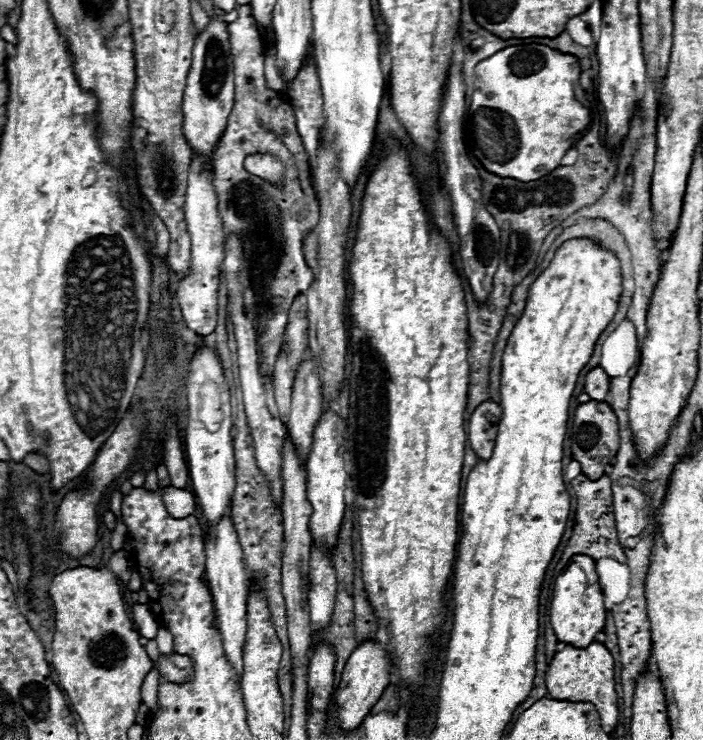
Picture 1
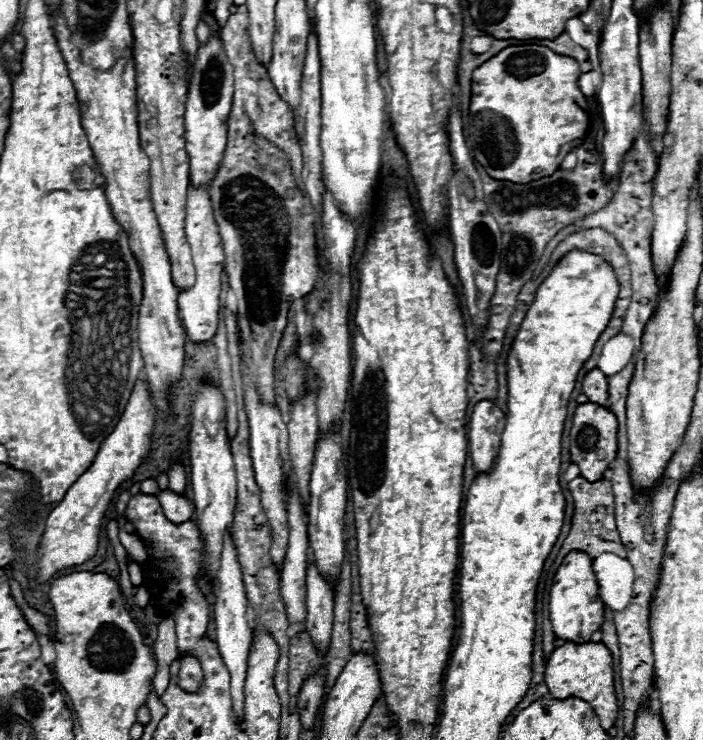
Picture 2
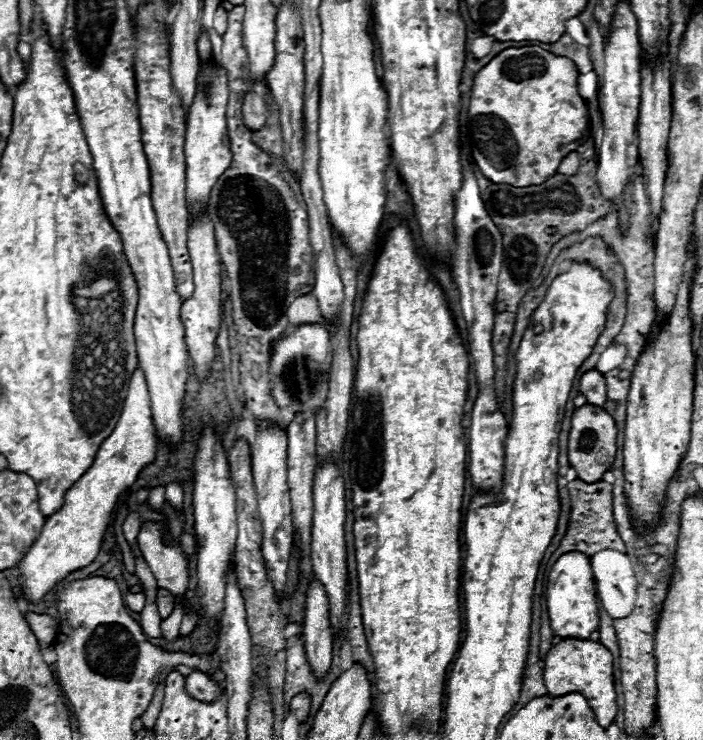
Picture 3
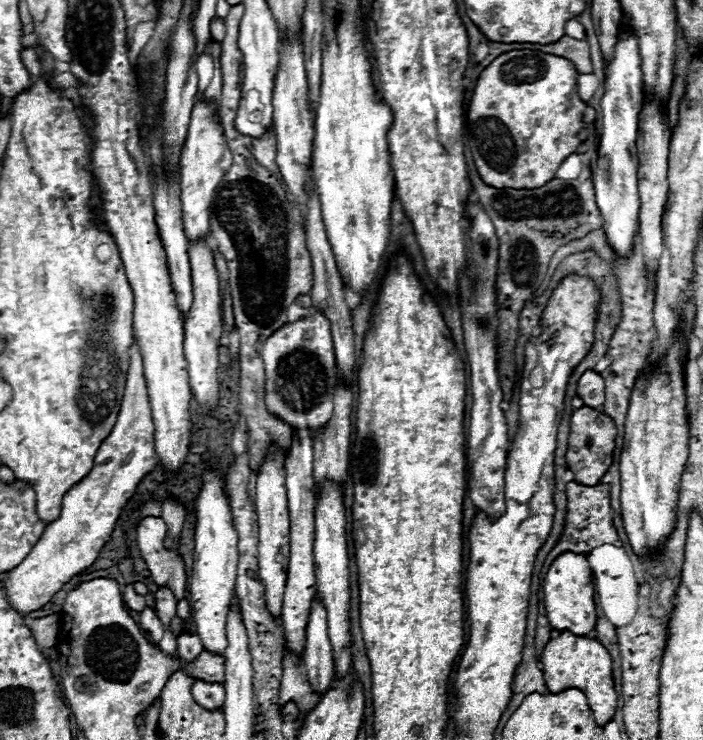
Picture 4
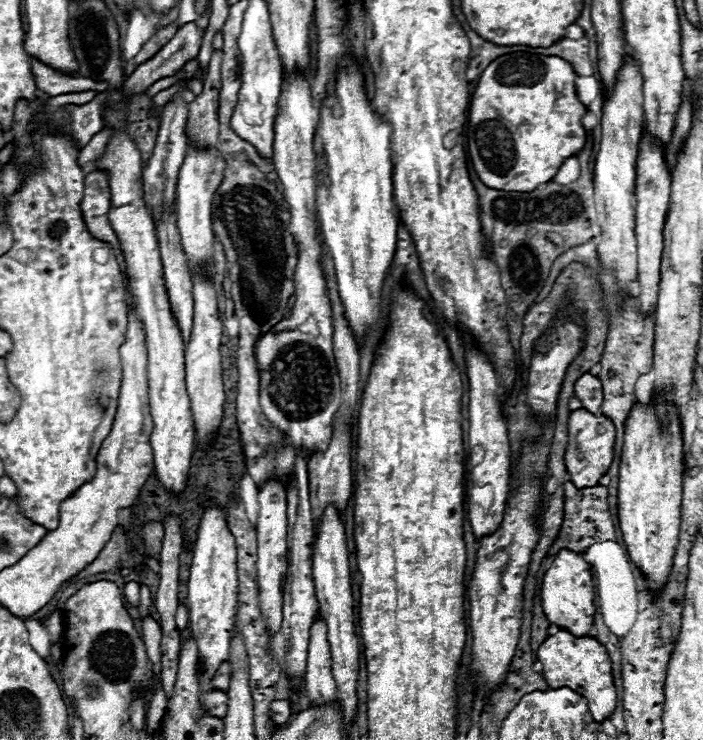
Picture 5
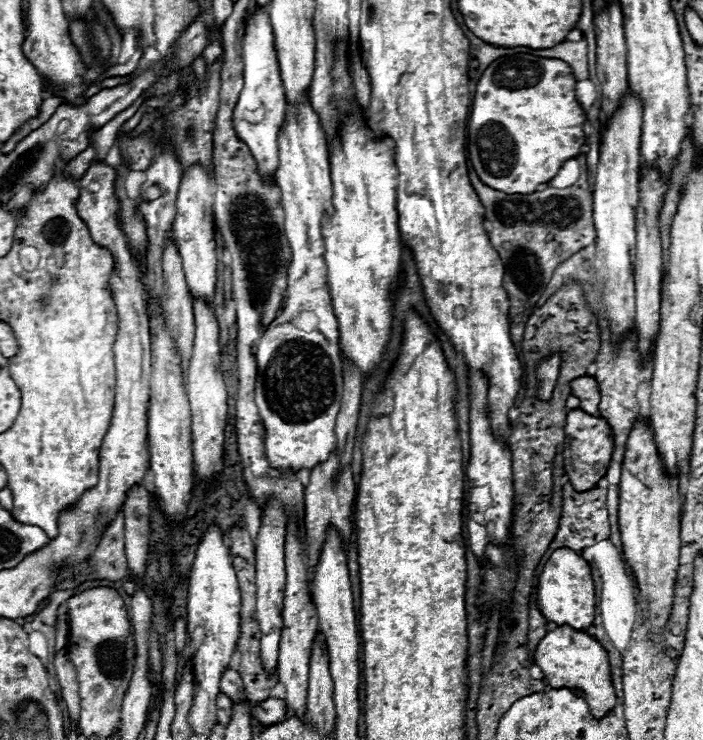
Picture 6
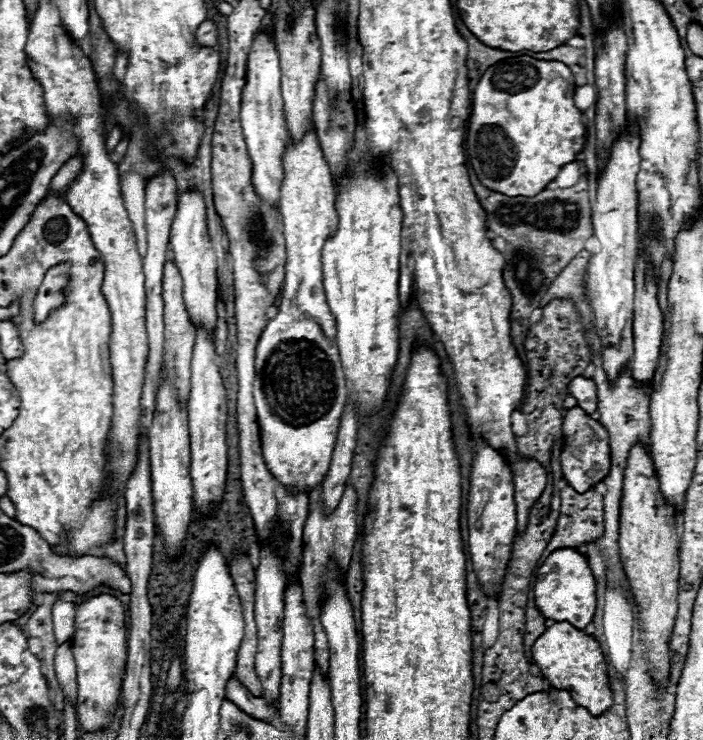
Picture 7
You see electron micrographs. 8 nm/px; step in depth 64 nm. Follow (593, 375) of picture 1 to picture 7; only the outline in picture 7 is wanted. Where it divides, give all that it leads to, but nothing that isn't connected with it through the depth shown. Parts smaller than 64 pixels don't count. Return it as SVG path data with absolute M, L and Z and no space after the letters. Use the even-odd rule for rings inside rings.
M574 378L568 386L570 390L570 396L576 398L578 406L586 412L586 414L594 414L596 412L596 404L598 404L598 398L596 398L596 384L590 380L590 378Z

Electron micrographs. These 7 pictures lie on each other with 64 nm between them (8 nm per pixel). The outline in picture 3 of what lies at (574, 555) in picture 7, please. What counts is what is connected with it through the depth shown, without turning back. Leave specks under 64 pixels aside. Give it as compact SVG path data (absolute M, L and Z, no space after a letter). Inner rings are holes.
M568 552L562 554L550 574L548 574L548 588L546 588L546 602L548 602L548 616L554 634L562 638L590 638L594 630L598 630L598 598L596 598L596 586L594 576L590 568L590 558L582 552Z

